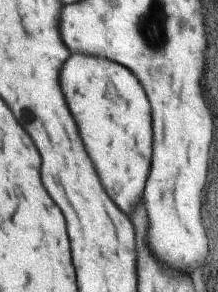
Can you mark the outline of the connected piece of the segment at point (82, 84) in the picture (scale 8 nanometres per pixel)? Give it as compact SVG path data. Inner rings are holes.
M71 54L59 68L59 88L105 194L129 216L141 198L151 156L149 104L137 78L104 57Z

